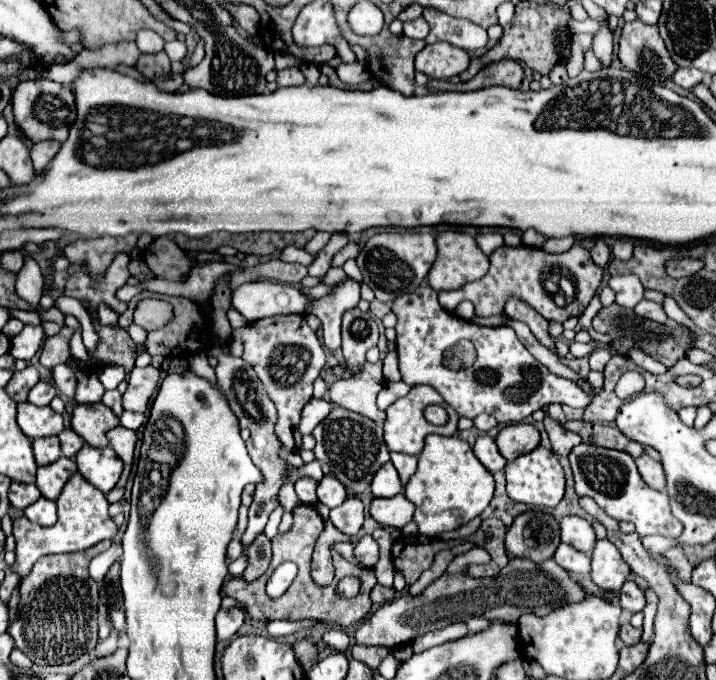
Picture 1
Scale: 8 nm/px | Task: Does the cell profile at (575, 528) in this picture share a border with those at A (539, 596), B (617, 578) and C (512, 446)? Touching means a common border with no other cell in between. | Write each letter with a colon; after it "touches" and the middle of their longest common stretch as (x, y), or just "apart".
A: apart
B: touches (593, 547)
C: apart

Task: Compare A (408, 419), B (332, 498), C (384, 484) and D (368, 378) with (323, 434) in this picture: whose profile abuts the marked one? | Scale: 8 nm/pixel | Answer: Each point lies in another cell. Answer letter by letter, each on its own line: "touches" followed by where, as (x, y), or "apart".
A: touches (384, 440)
B: touches (341, 483)
C: touches (375, 473)
D: touches (359, 414)

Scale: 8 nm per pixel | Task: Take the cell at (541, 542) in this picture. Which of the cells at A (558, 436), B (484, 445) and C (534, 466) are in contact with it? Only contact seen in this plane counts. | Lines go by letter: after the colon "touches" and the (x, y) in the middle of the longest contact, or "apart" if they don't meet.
A: apart
B: apart
C: touches (539, 507)

